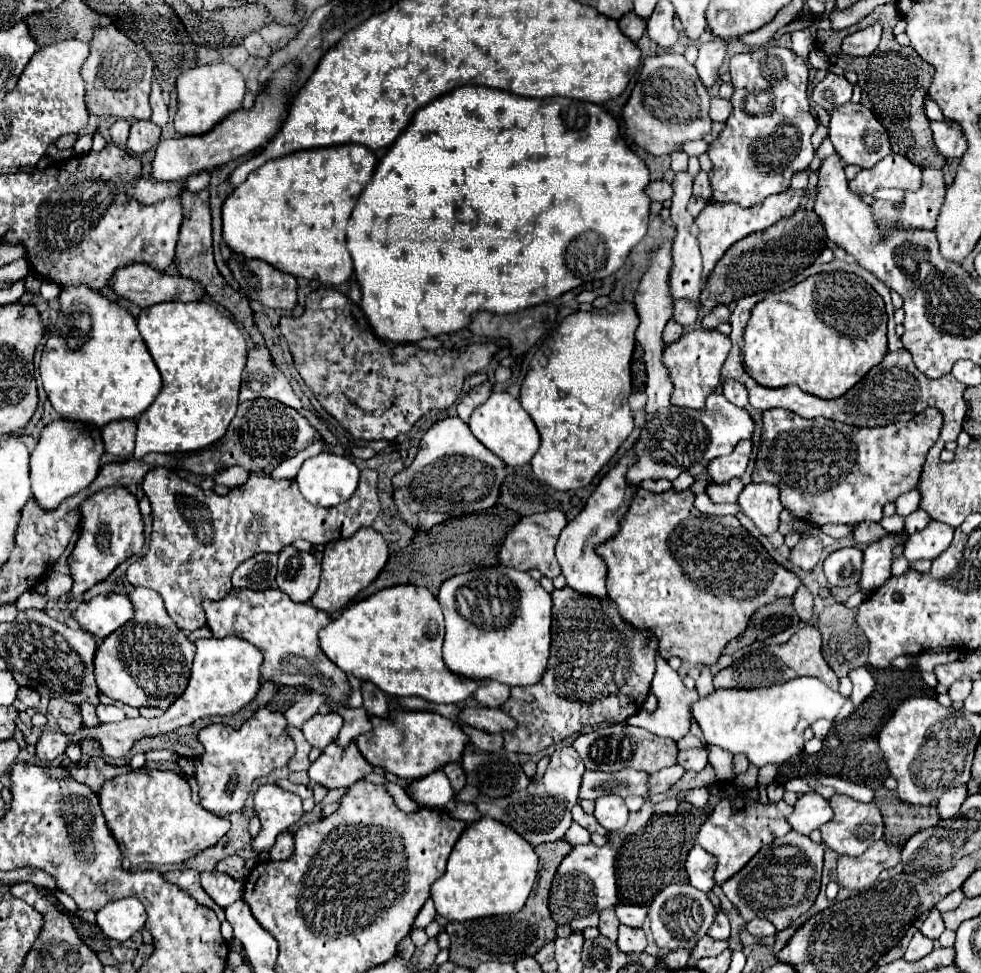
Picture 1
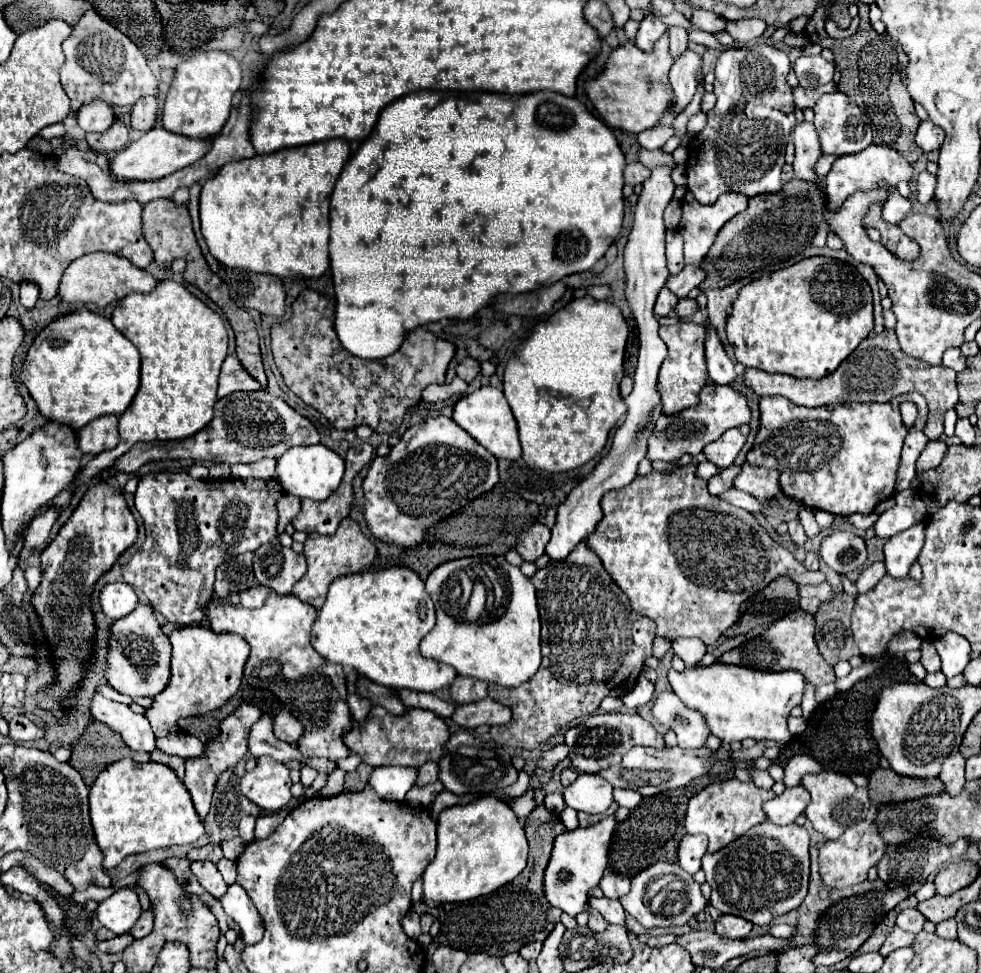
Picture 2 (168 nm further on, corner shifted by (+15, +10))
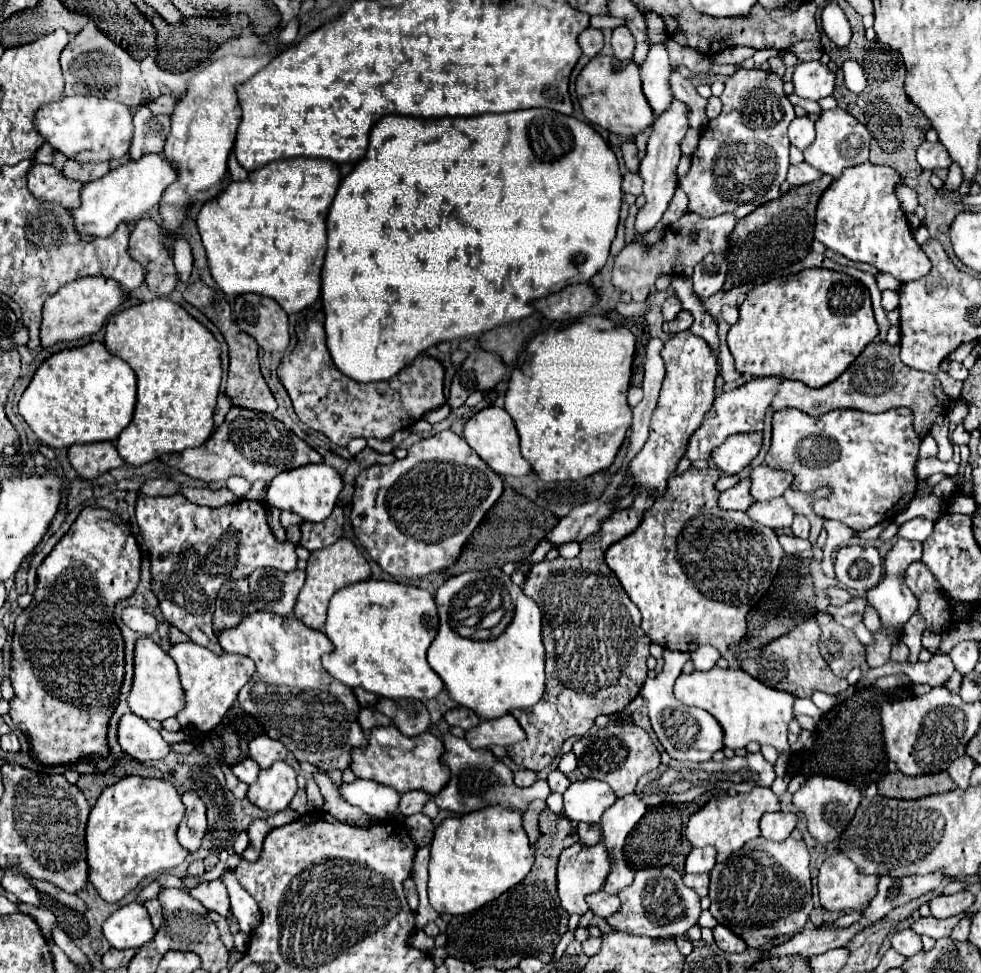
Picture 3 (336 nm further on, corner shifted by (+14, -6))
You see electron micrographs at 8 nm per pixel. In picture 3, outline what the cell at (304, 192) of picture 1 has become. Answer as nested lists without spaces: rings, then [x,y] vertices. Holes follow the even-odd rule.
[[[289,158],[275,160],[249,172],[247,180],[231,182],[215,200],[201,206],[197,226],[207,250],[209,268],[217,286],[225,294],[259,294],[281,304],[287,314],[311,306],[321,294],[321,268],[327,250],[327,212],[339,188],[341,174],[333,160],[325,158]]]

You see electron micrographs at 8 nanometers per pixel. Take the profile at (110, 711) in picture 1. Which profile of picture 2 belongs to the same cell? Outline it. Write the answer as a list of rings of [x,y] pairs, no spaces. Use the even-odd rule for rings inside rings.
[[[96,694],[92,698],[92,716],[98,722],[104,722],[112,730],[116,730],[124,742],[138,752],[152,752],[156,750],[156,738],[148,724],[148,718],[130,710],[130,706],[106,700],[104,696]]]

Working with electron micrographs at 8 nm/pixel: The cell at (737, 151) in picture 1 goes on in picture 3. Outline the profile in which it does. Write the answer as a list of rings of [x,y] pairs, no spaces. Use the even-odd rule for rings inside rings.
[[[739,68],[733,76],[729,76],[721,94],[721,102],[723,110],[717,118],[709,120],[707,128],[701,132],[699,146],[691,156],[691,168],[687,176],[679,180],[679,186],[689,196],[689,212],[697,212],[703,218],[713,218],[725,212],[733,214],[735,218],[743,218],[761,204],[781,198],[779,186],[785,182],[789,168],[787,128],[795,118],[795,112],[793,104],[783,92],[783,78],[761,68]]]

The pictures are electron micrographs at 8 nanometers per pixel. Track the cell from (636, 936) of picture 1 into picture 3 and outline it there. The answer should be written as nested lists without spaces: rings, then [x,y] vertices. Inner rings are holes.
[[[603,890],[595,892],[593,896],[589,896],[587,904],[593,910],[593,914],[599,916],[599,918],[603,918],[603,920],[607,920],[609,916],[617,914],[617,910],[619,910],[619,898],[617,896],[609,896]]]

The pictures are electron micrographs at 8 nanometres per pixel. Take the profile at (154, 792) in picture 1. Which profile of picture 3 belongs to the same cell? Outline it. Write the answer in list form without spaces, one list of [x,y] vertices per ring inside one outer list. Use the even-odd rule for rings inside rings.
[[[125,776],[105,788],[93,806],[87,822],[87,862],[89,882],[103,900],[117,902],[137,884],[161,870],[179,866],[187,850],[177,842],[177,828],[185,816],[179,792],[167,780]]]

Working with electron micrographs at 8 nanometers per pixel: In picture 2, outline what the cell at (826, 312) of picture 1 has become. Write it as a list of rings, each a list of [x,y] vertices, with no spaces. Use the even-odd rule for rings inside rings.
[[[826,256],[804,258],[780,272],[772,272],[746,284],[738,292],[726,322],[726,334],[734,346],[738,362],[746,368],[790,374],[796,378],[824,378],[832,374],[840,362],[870,336],[872,328],[872,292],[868,282],[854,268],[854,264]]]

